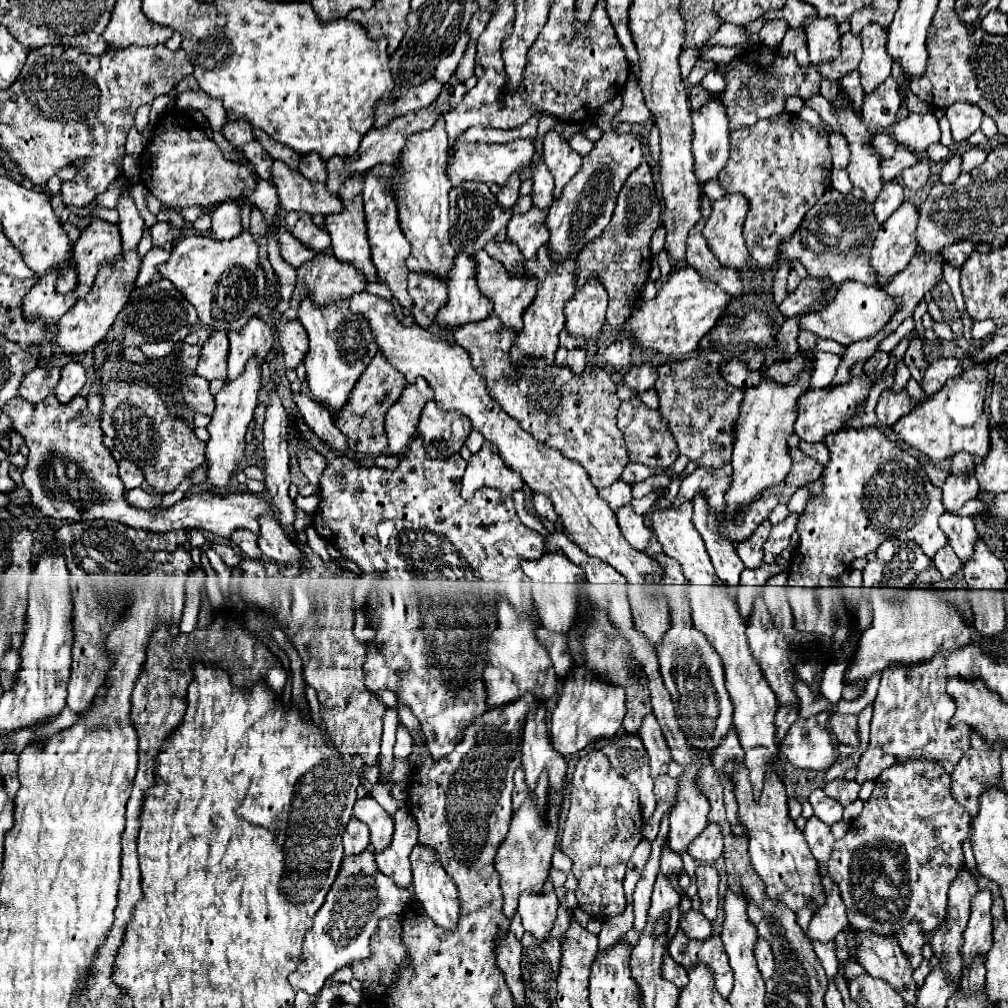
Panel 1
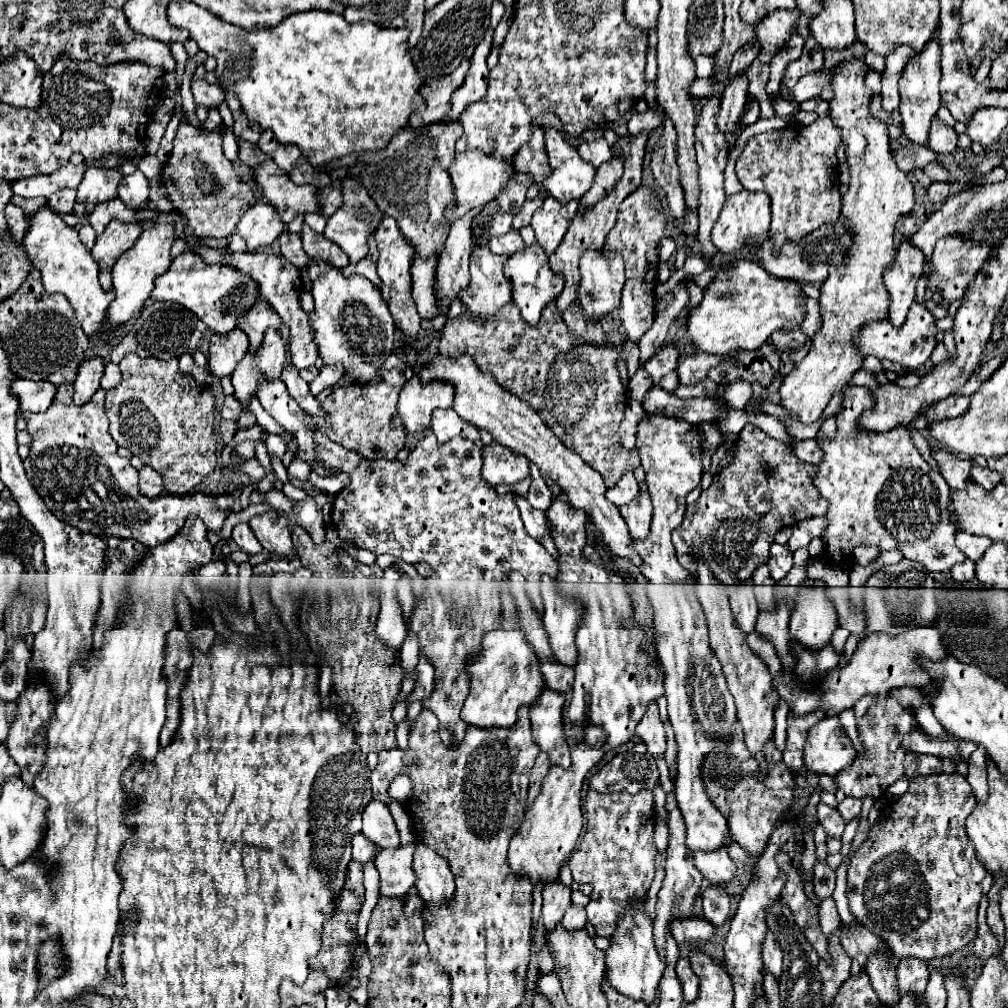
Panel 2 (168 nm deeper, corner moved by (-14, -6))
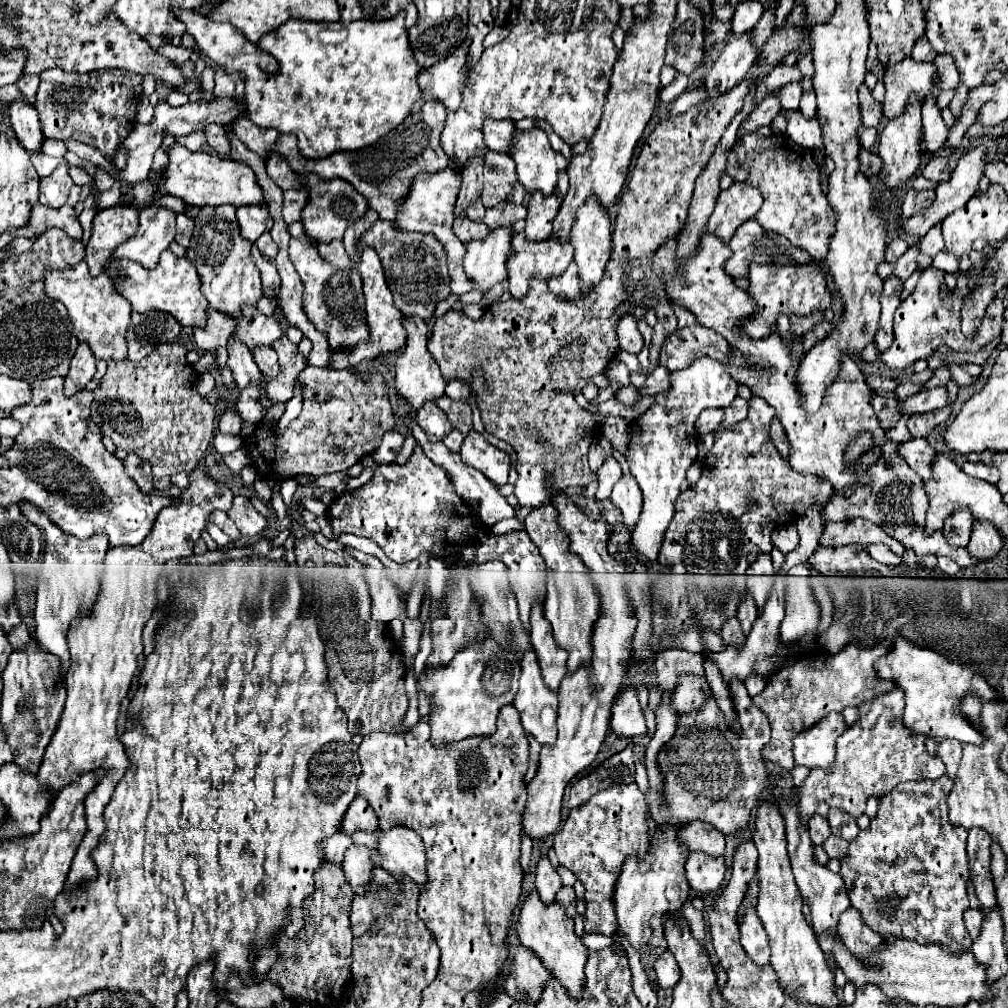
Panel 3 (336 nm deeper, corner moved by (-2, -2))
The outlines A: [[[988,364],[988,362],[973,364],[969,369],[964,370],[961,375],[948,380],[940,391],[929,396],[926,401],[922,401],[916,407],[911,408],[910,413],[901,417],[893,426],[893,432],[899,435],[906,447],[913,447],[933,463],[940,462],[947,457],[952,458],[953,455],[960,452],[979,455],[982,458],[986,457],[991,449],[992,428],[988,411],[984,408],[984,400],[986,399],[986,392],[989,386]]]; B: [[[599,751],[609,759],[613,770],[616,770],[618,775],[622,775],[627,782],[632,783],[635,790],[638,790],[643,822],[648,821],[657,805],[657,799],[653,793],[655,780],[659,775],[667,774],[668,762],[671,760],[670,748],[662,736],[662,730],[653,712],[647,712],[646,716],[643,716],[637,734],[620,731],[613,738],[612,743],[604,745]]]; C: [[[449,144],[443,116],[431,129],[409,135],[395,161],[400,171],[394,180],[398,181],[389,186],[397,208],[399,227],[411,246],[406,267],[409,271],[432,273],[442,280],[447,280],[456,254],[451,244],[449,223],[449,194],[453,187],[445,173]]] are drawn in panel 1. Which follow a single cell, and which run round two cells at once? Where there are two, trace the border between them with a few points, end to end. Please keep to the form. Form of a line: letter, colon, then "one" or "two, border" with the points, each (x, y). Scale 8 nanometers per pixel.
A: one
B: two, border (637, 734), (645, 750), (650, 776), (654, 780)
C: one

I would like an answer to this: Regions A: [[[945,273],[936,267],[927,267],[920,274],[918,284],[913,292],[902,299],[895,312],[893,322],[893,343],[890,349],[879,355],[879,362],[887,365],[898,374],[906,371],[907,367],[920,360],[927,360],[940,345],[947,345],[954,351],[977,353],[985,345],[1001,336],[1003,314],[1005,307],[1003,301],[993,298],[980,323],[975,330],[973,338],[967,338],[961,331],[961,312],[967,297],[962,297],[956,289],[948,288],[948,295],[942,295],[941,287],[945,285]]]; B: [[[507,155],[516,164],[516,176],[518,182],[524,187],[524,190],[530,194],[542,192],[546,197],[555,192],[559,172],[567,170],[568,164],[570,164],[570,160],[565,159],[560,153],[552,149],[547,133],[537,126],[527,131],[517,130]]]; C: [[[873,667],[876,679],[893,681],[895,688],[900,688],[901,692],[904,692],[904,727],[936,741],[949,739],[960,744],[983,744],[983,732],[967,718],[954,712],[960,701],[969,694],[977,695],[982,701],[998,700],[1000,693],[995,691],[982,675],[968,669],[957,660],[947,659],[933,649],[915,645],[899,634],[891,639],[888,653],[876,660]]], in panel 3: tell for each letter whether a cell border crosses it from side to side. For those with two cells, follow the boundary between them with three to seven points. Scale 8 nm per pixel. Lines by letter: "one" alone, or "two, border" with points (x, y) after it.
A: one
B: one
C: one

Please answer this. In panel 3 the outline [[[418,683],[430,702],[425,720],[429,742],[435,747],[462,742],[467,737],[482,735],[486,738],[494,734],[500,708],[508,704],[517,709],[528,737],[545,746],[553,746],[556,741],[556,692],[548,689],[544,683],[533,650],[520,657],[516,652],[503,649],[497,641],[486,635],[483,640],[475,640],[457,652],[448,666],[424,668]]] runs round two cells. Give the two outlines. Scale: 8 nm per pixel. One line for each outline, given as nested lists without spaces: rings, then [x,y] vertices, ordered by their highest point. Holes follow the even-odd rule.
[[[489,636],[475,640],[460,650],[448,666],[424,668],[418,677],[418,683],[430,702],[430,710],[425,716],[429,730],[429,742],[435,747],[449,743],[462,742],[467,737],[490,736],[497,729],[497,717],[502,706],[511,704],[519,688],[521,674],[520,656],[516,652],[503,649]]]
[[[533,650],[524,653],[520,657],[521,674],[519,679],[518,692],[511,705],[517,709],[521,724],[528,737],[536,739],[541,745],[554,745],[557,738],[556,713],[558,710],[558,700],[556,692],[548,689],[542,679],[540,667],[538,666],[536,652]]]

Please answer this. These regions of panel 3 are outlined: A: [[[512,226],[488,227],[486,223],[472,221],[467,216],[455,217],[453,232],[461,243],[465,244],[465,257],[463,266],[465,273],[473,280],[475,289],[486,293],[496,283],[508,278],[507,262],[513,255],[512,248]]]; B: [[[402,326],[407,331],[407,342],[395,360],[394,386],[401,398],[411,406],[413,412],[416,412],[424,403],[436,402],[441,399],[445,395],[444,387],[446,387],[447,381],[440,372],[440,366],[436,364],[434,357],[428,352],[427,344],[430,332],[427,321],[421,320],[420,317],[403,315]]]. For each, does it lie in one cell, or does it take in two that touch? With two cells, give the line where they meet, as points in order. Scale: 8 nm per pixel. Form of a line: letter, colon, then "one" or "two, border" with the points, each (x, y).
A: two, border (491, 228), (486, 236), (470, 240), (465, 244)
B: one

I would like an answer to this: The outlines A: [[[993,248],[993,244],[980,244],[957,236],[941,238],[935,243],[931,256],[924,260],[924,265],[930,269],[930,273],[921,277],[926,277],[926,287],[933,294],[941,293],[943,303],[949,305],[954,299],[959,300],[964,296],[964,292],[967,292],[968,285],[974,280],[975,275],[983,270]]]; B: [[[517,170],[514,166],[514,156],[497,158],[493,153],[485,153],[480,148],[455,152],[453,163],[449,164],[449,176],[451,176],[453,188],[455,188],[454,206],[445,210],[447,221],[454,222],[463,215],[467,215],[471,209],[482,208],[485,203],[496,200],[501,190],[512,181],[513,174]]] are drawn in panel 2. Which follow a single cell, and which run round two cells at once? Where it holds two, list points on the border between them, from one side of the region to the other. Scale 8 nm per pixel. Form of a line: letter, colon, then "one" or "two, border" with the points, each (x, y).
A: one
B: one

